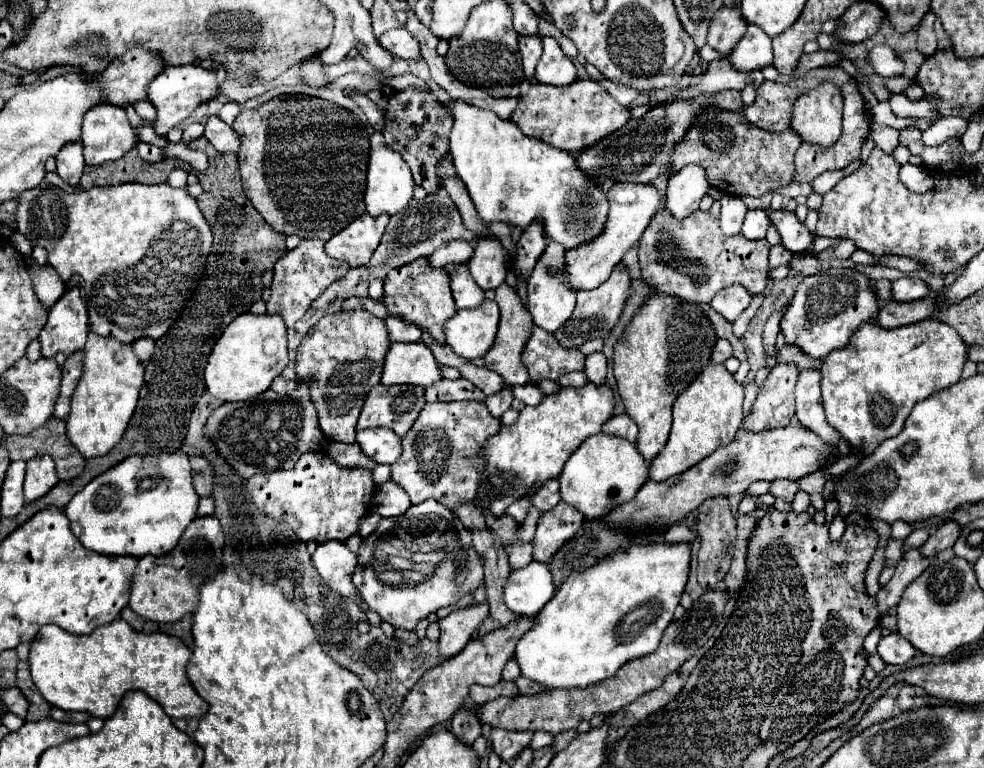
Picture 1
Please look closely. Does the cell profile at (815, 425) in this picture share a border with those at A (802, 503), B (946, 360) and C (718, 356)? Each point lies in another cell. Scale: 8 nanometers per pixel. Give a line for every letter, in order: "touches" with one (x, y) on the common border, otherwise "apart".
A: apart
B: touches (824, 409)
C: apart

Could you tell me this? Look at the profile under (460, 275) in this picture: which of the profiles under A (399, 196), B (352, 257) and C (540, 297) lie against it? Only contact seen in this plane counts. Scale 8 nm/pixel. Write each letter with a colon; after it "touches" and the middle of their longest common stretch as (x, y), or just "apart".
A: apart
B: apart
C: apart

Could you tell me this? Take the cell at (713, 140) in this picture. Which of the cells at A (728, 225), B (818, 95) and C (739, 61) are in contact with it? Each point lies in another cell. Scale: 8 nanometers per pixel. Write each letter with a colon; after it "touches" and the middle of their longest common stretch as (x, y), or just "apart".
A: touches (733, 195)
B: touches (797, 134)
C: apart

